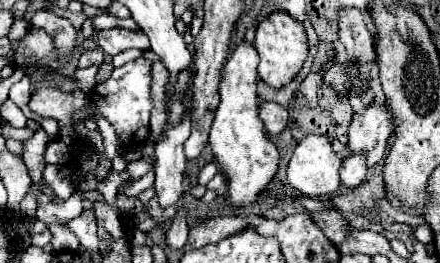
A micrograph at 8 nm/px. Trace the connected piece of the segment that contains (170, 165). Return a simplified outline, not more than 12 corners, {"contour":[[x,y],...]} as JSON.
{"contour":[[190,119],[166,125],[156,143],[156,195],[176,207]]}

